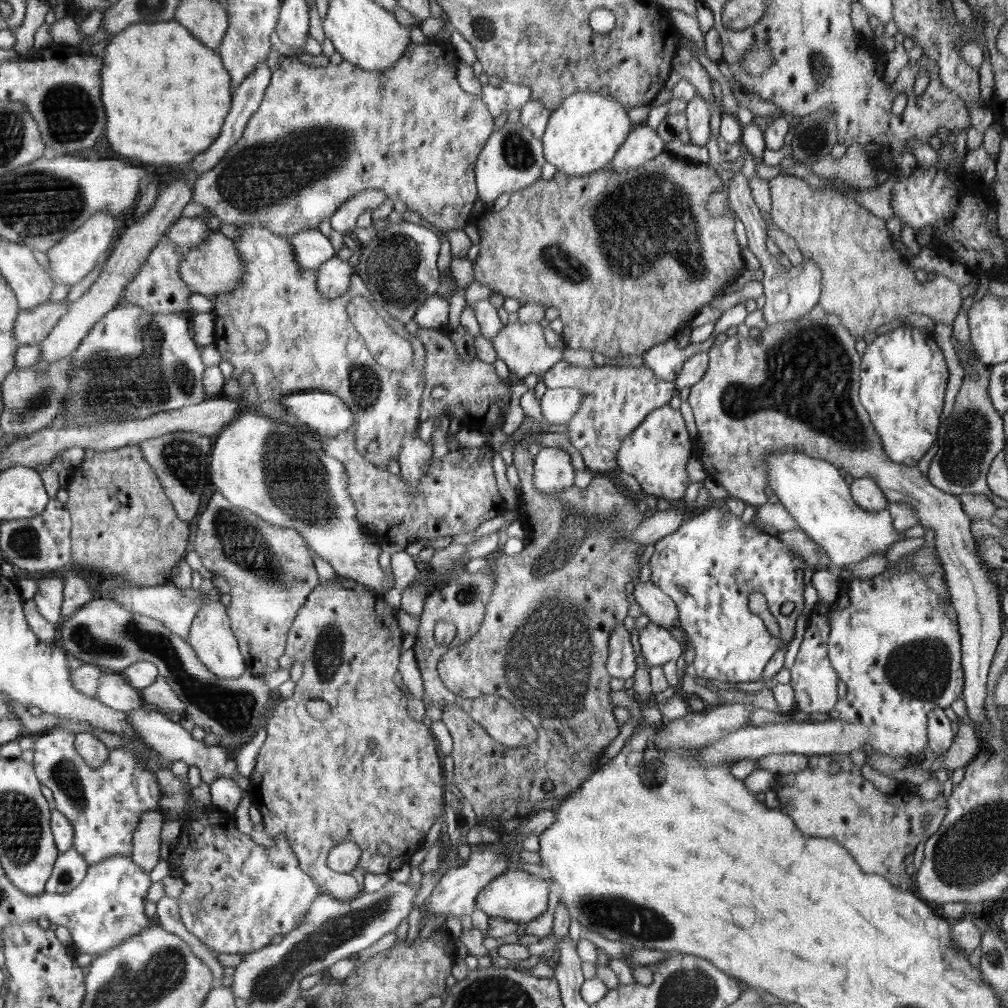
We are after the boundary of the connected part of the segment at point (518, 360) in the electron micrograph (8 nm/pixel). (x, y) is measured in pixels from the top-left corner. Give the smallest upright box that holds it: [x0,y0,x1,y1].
[491,322,563,378]

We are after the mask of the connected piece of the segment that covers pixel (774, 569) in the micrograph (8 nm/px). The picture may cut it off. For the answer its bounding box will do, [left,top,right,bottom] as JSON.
[649,508,807,684]

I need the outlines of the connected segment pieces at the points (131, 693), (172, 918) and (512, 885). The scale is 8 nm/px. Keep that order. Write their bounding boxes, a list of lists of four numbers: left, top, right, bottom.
[[95,672,143,714],[155,896,223,982],[475,868,551,924]]

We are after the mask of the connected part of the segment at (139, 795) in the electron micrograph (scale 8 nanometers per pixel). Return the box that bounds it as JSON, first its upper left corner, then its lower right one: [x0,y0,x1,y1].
[33,728,161,866]

